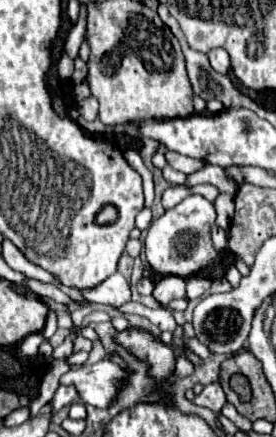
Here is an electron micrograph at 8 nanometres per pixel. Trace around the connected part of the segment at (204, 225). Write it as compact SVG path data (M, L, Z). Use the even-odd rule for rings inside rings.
M199 194L187 196L181 204L167 210L159 220L151 222L151 230L145 238L145 254L151 268L163 276L175 274L189 278L197 270L209 266L217 258L217 250L211 242L211 226L215 224L215 206Z

